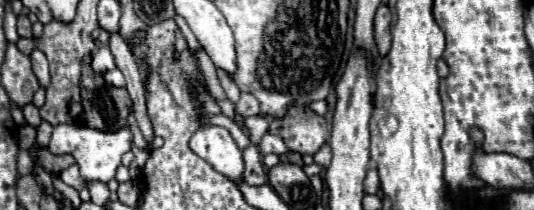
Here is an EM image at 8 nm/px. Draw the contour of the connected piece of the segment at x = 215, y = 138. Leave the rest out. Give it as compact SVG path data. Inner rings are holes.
M204 126L200 128L192 140L190 148L194 154L204 158L214 166L214 170L228 176L232 182L244 182L244 158L242 150L236 146L234 138L226 128L220 126Z

